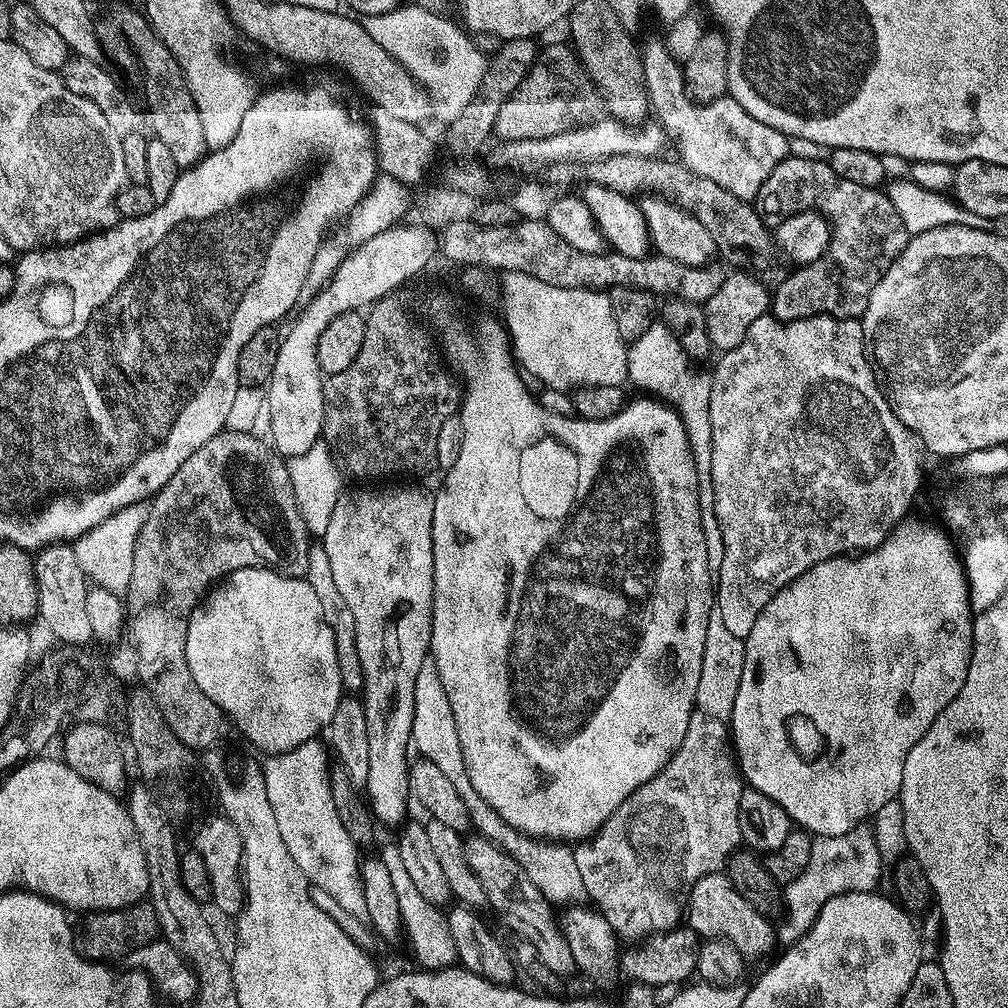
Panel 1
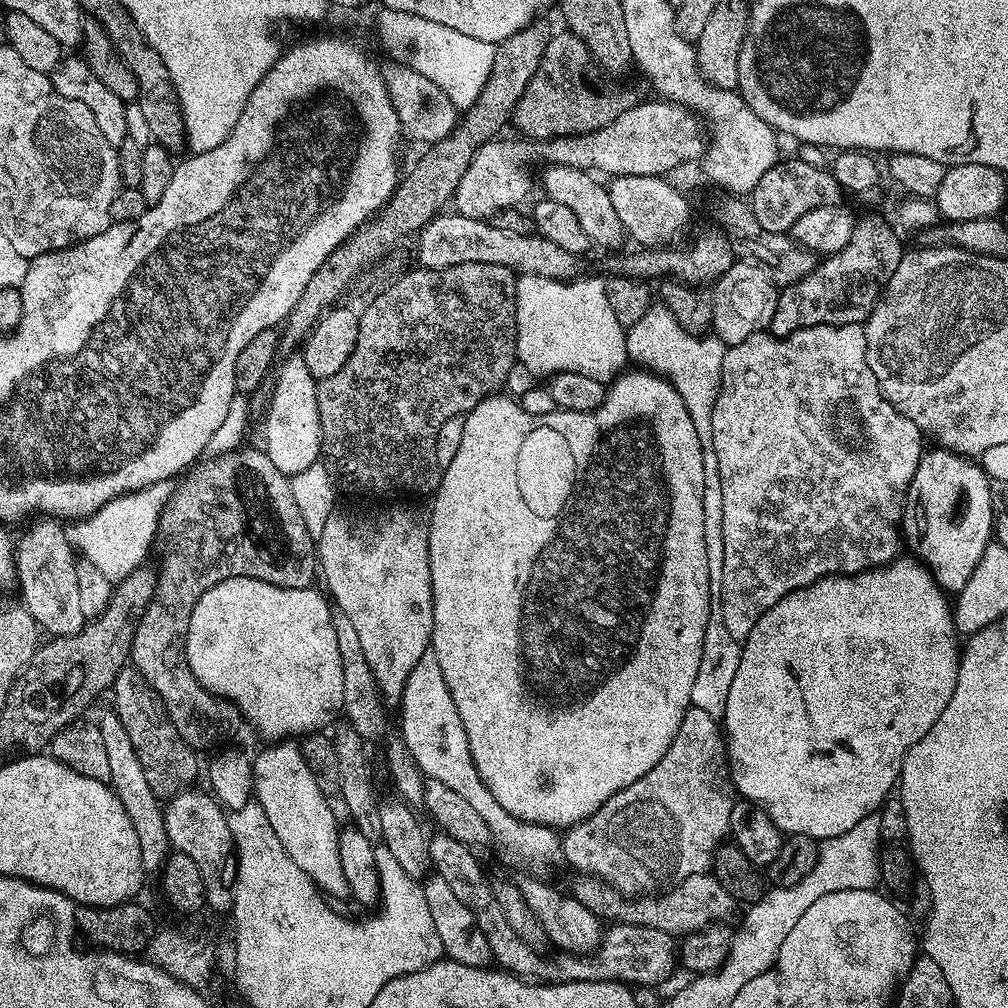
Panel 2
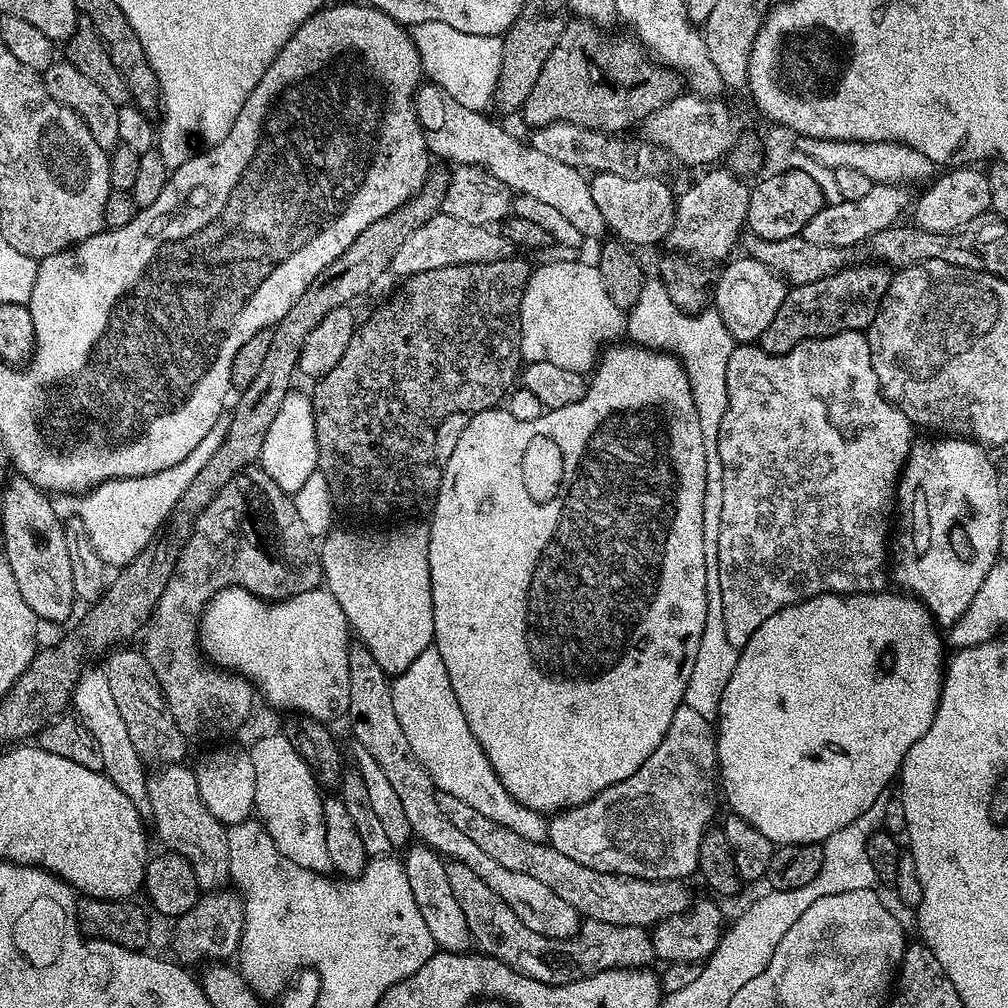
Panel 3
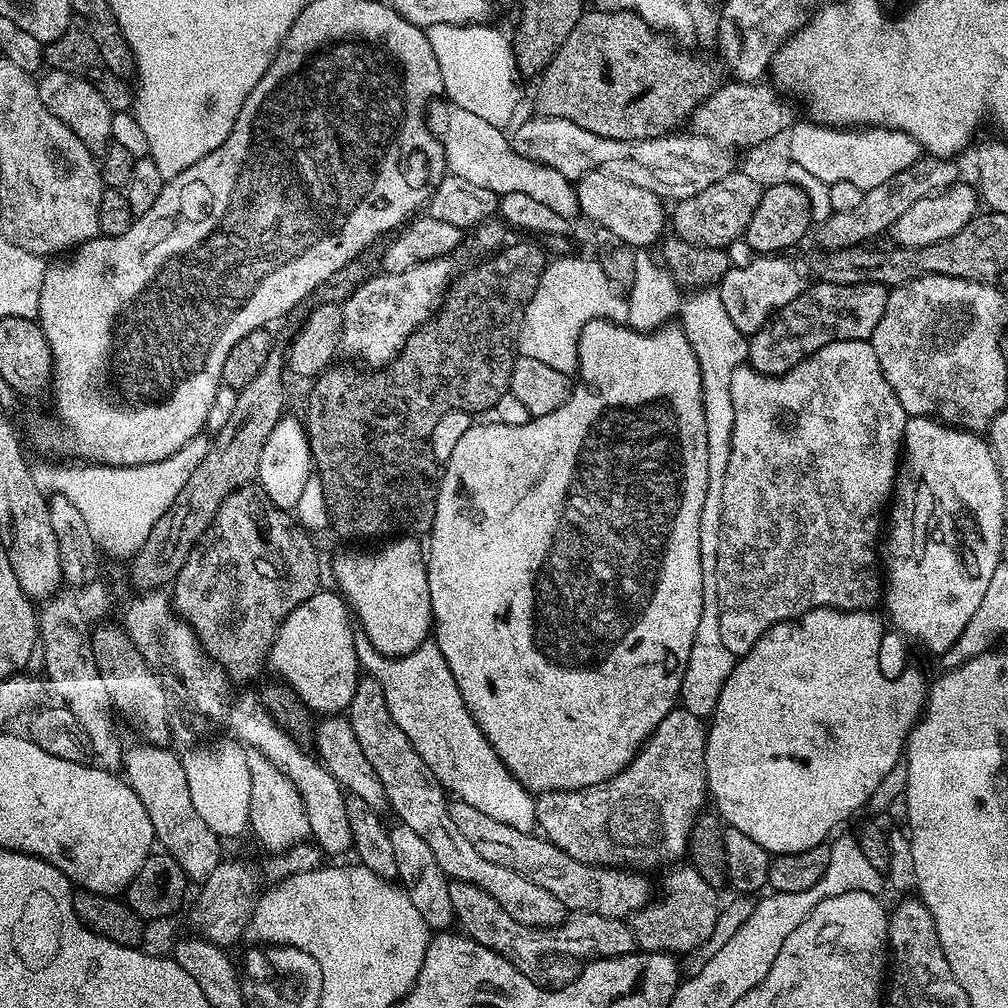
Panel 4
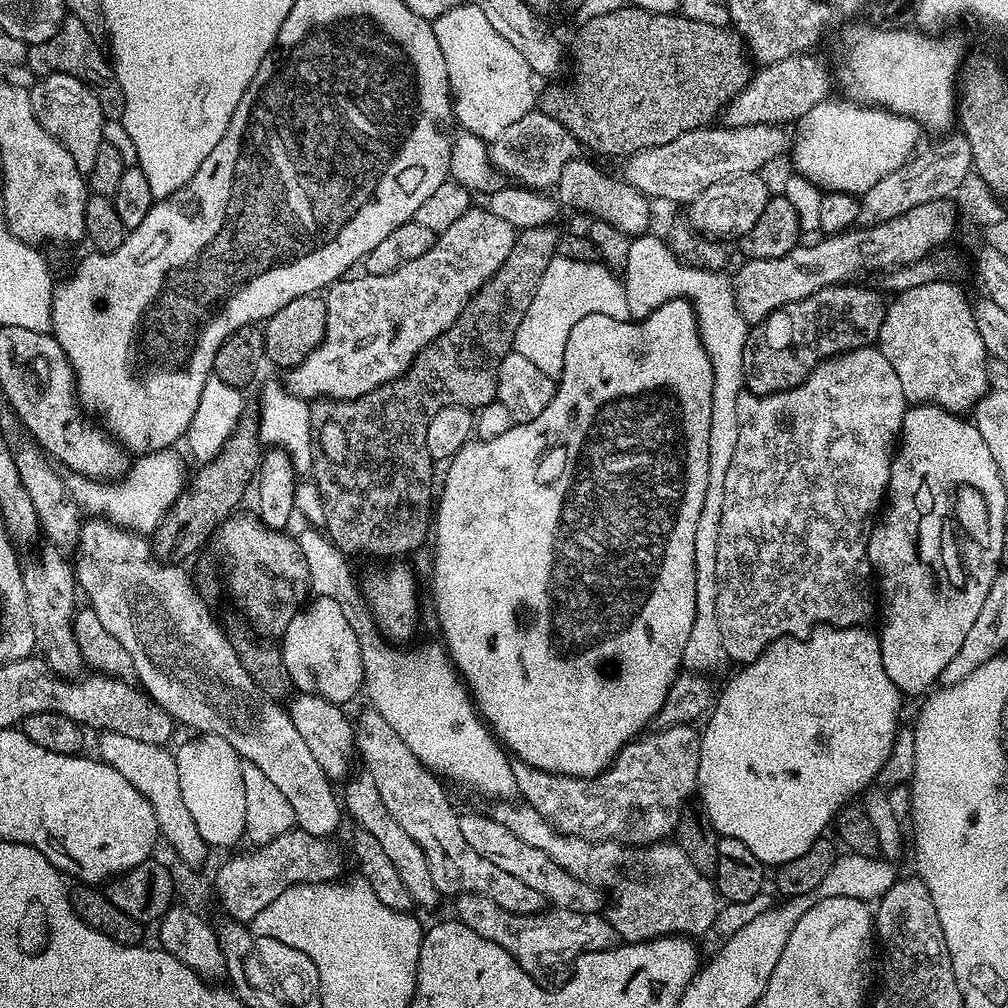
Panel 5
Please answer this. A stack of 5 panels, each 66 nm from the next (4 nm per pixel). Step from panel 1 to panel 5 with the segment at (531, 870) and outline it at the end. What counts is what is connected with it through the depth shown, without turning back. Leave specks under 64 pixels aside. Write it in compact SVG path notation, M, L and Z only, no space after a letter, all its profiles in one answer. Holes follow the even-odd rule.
M376 641L361 643L363 691L366 696L368 692L371 711L382 714L390 730L396 731L412 753L445 781L465 784L478 795L489 796L492 802L511 801L517 795L513 761L478 717L447 651L436 644L418 652L395 652L391 647L381 650Z

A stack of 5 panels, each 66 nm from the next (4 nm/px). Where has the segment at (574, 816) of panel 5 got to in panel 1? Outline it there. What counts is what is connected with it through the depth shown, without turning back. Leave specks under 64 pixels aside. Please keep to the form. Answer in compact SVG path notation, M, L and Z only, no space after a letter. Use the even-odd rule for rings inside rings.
M699 710L693 711L690 718L690 726L686 726L686 734L682 738L682 742L678 746L676 753L666 762L666 766L662 766L662 770L658 774L654 774L654 778L650 778L650 782L638 786L638 790L634 790L634 794L630 798L626 798L606 818L604 824L600 825L600 829L596 831L595 836L575 845L574 851L576 861L578 862L578 870L582 874L582 886L586 886L588 900L604 915L606 922L610 922L610 926L617 937L624 939L625 936L625 941L636 942L641 938L647 938L653 934L671 932L673 928L681 923L682 913L686 908L686 893L691 884L706 874L721 871L727 865L729 856L741 847L742 821L740 818L740 796L744 793L745 787L745 781L740 774L740 765L736 763L730 739L729 725L725 721L714 718L705 712Z

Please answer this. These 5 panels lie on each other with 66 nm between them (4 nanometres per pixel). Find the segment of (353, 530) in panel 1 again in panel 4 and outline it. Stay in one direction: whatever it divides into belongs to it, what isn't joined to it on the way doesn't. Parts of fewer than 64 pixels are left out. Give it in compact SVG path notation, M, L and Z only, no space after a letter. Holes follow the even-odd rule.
M407 534L376 547L380 546L373 552L340 552L331 557L331 579L358 621L362 636L384 656L405 656L425 644L434 628L426 548Z

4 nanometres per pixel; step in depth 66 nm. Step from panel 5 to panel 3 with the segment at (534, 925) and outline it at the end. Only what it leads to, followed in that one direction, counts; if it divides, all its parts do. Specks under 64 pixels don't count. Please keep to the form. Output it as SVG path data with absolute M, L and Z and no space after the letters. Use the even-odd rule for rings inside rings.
M457 860L446 863L446 879L450 881L450 890L458 906L462 906L466 926L472 935L471 943L475 947L477 944L483 955L493 956L543 984L567 984L572 977L592 976L611 968L648 968L654 960L651 935L638 926L614 926L614 922L585 919L571 940L546 938L526 930L526 926L518 922L514 910L510 910L510 906L470 870L470 866Z

